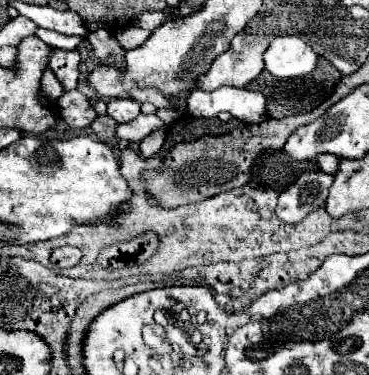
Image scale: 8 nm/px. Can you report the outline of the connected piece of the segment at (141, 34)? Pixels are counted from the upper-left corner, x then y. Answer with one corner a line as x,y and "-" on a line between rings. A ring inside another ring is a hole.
129,25
129,27
123,27
115,37
117,37
117,41
121,43
121,47
129,51
129,49
135,49
135,47
143,45
143,43
149,39
149,35
151,35
151,31

